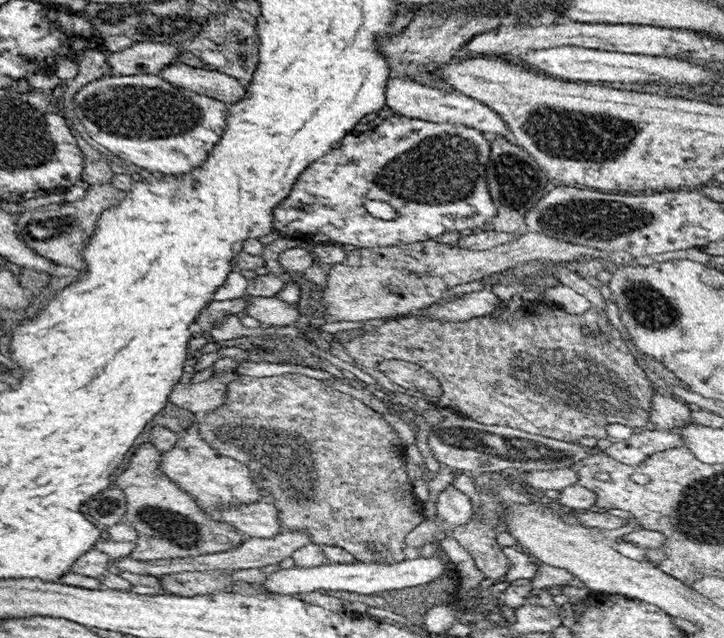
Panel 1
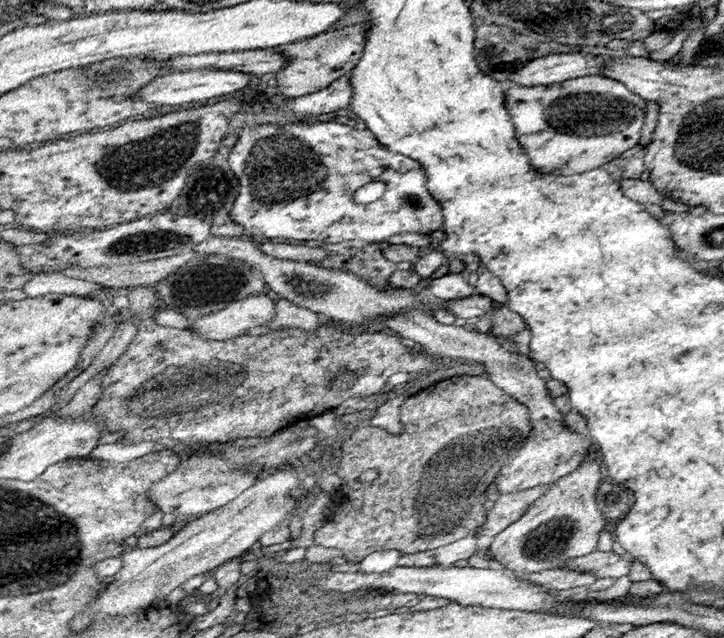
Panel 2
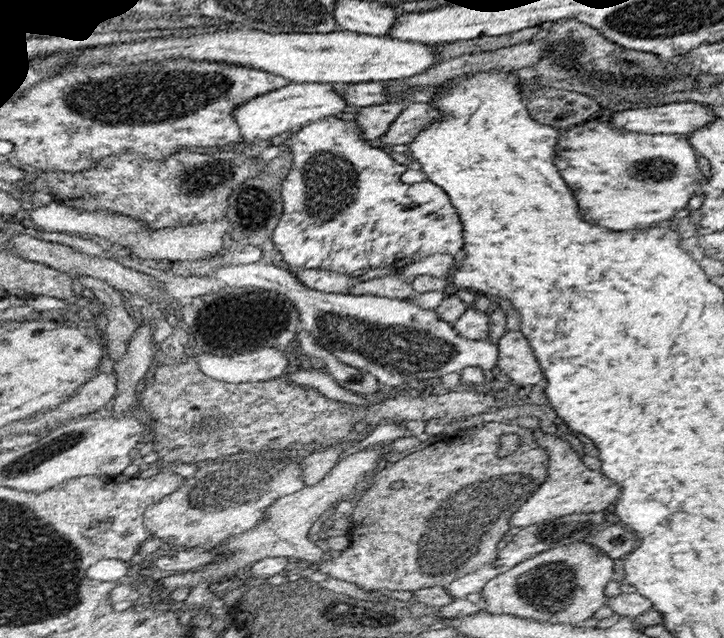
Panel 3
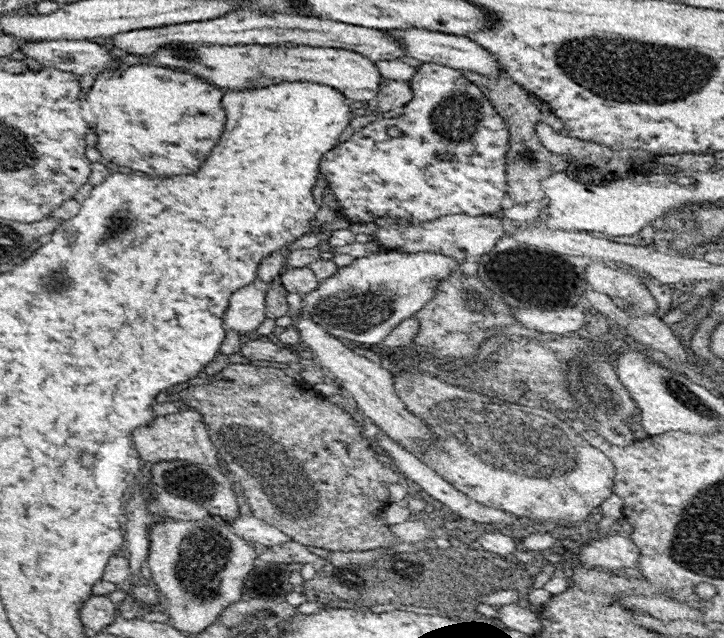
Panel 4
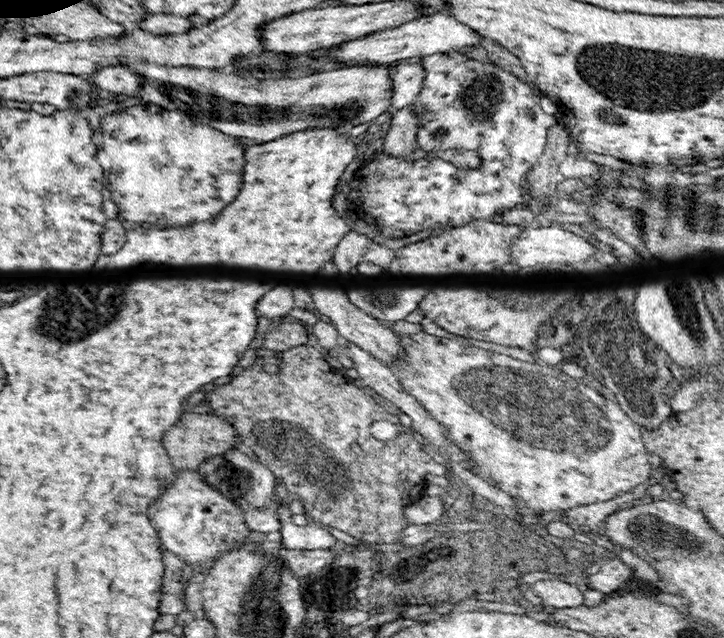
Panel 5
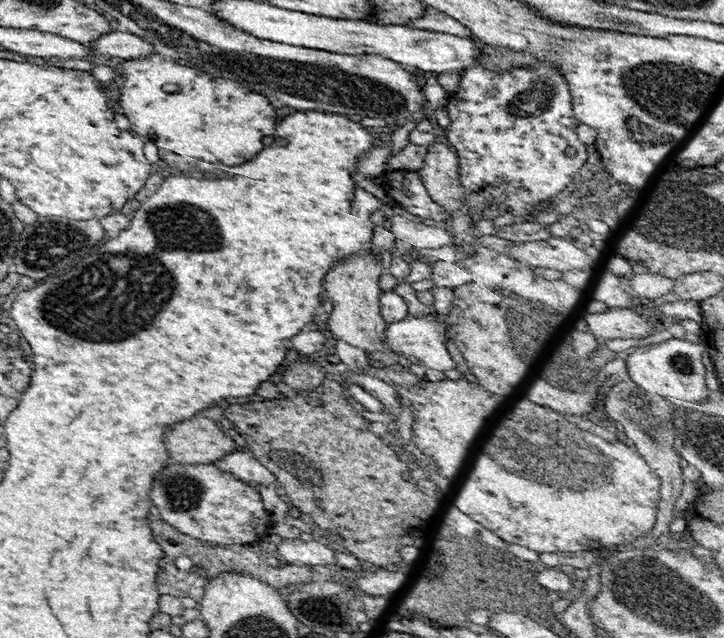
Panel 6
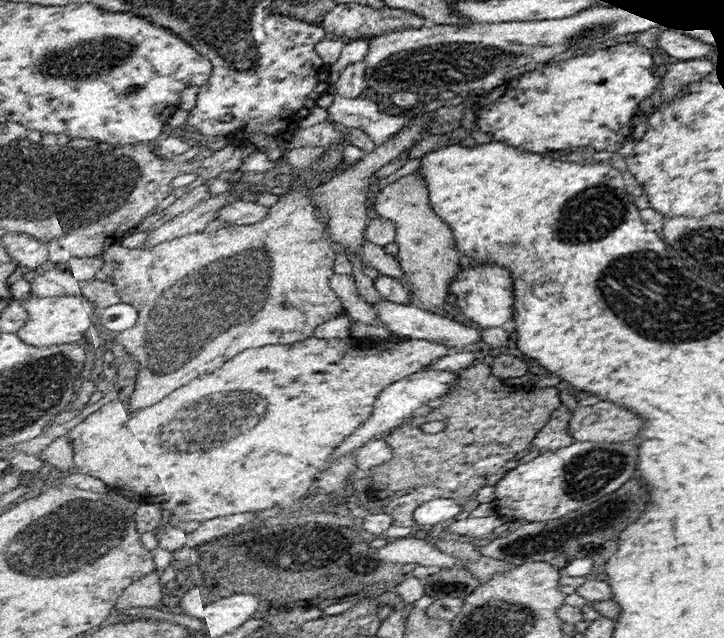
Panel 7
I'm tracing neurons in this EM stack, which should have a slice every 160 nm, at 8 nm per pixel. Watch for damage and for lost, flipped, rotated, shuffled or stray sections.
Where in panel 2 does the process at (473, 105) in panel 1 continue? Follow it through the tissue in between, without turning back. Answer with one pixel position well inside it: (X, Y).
(338, 96)

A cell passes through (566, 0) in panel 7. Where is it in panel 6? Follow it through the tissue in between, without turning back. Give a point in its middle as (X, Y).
(423, 50)

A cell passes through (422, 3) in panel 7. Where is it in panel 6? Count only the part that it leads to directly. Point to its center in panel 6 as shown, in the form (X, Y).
(393, 6)

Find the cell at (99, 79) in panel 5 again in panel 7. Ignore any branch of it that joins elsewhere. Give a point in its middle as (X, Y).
(680, 47)

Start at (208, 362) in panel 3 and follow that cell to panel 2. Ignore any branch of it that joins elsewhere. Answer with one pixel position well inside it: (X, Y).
(237, 319)

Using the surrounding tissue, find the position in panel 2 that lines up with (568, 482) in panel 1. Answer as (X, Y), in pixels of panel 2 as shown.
(175, 496)

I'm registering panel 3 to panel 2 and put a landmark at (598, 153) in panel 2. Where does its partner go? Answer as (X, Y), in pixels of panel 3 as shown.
(653, 208)

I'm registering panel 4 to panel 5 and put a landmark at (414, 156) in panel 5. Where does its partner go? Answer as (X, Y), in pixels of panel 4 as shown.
(395, 146)

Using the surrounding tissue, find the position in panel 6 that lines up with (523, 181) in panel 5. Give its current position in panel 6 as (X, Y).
(557, 200)

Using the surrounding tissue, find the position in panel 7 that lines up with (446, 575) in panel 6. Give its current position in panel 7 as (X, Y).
(288, 559)

